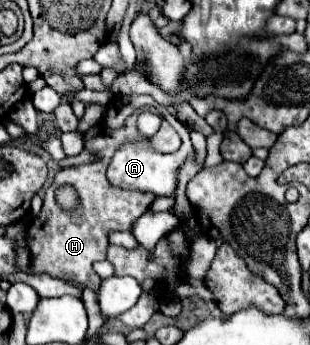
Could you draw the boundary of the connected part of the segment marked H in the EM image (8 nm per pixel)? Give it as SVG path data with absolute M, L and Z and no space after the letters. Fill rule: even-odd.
M135 111L123 127L119 129L109 129L107 125L95 125L91 127L85 135L89 135L89 149L101 155L101 161L91 163L91 165L77 165L77 167L67 167L61 169L55 179L53 185L47 189L45 199L43 199L43 209L41 213L35 217L35 221L29 225L27 233L29 233L29 251L31 251L31 269L33 273L49 273L53 277L71 281L77 287L91 287L91 289L99 289L99 275L93 271L93 263L95 261L103 261L107 255L107 247L109 247L109 233L111 231L129 231L131 223L145 213L151 203L155 201L153 193L141 193L141 191L125 191L119 187L113 187L107 177L107 165L111 155L115 153L115 147L119 147L121 143L127 141L135 141L137 139L137 127L135 127L135 119L137 119L139 111ZM59 187L73 187L77 191L77 199L79 205L73 211L63 209L57 199L55 199L55 191Z

